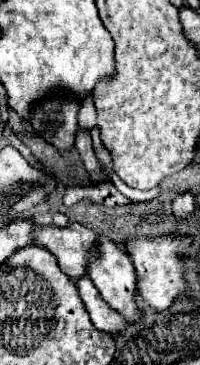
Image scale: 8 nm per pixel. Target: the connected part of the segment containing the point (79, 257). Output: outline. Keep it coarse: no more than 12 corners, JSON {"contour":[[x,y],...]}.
{"contour":[[78,223],[36,227],[36,243],[72,279],[86,275],[96,233]]}

